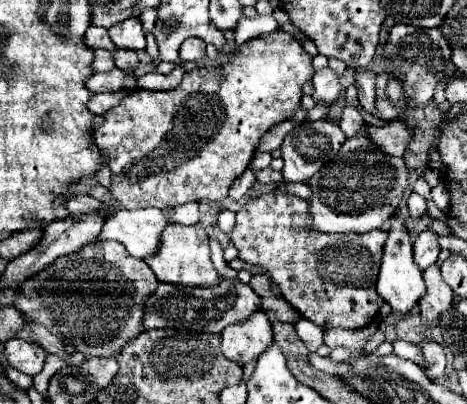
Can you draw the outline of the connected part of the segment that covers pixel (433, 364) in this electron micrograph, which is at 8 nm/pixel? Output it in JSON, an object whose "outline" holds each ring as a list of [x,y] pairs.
{"outline":[[[422,340],[422,342],[418,342],[418,348],[420,348],[422,356],[426,358],[426,366],[422,366],[422,370],[434,382],[446,370],[444,348],[438,342],[434,342],[434,340]]]}

